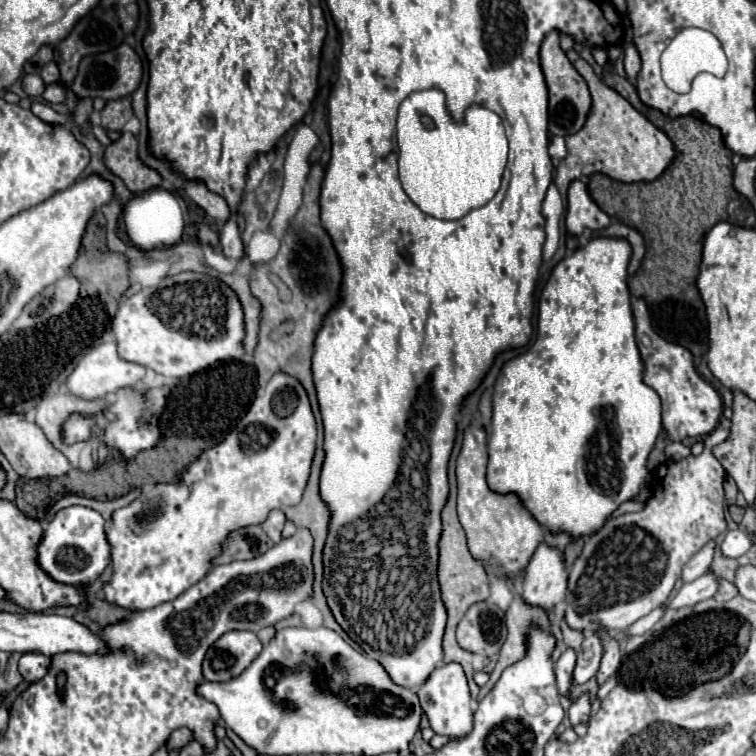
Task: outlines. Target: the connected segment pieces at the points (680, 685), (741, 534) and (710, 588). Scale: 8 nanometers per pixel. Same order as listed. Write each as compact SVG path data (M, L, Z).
M710 611L692 615L658 633L650 643L644 643L634 653L626 655L618 681L638 689L654 689L666 697L680 697L692 687L722 679L740 661L748 647L750 625L734 613Z
M736 529L736 531L728 531L728 533L724 535L724 539L722 539L722 543L720 543L720 549L722 549L722 553L724 553L726 557L736 559L736 557L744 555L744 553L750 549L750 543L752 543L752 541L754 541L754 539L750 539L750 535L748 535L746 531Z
M706 571L698 579L686 583L678 591L678 595L670 601L670 607L680 609L680 607L688 607L688 605L696 605L700 601L706 601L706 599L710 599L710 597L716 595L718 583L720 583L720 577L714 571Z

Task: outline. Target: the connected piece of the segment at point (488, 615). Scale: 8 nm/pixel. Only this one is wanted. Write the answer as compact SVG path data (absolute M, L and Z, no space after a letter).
M486 601L474 603L456 629L456 639L462 649L490 657L500 651L506 641L504 613Z

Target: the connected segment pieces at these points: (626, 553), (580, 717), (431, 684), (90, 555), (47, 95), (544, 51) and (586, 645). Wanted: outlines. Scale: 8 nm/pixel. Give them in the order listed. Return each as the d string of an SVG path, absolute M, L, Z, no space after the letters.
M720 419L718 427L704 439L704 453L694 457L688 455L680 461L662 463L656 473L656 489L652 497L646 501L644 509L638 513L626 513L610 519L602 531L588 537L584 543L582 555L576 559L568 573L568 591L566 591L566 623L576 631L620 631L630 627L640 617L648 615L652 609L664 605L668 595L682 575L684 565L710 541L726 531L724 517L724 477L726 471L718 459L710 453L710 449L722 443L728 437L730 421Z
M582 695L582 697L578 697L578 699L572 703L572 707L570 707L570 711L568 711L568 717L570 717L572 727L588 721L588 717L590 717L590 701L588 701L588 695Z
M442 663L440 667L436 667L430 673L430 677L426 679L426 683L418 689L418 697L420 697L424 713L430 719L432 729L438 735L448 735L450 739L460 739L462 735L466 735L466 731L470 731L470 727L472 727L472 707L470 707L472 699L470 699L466 673L460 663Z
M82 505L60 509L44 529L44 535L36 549L38 565L42 567L42 571L54 581L64 585L92 583L110 563L110 547L106 541L104 525L106 521L94 509L88 509Z
M61 83L47 85L42 97L49 103L64 103L66 100L65 87Z
M552 31L546 35L546 39L540 47L540 65L542 65L542 73L546 77L546 85L548 85L548 93L550 93L550 127L548 127L548 131L550 131L550 135L558 135L558 137L574 135L586 123L586 117L590 111L590 93L588 93L586 81L578 75L578 71L568 61L566 53L560 49L558 31Z
M594 633L586 635L586 639L582 643L582 649L580 649L580 657L576 661L574 683L586 683L588 679L592 679L598 673L602 655L604 655L602 639L598 635L594 635Z

